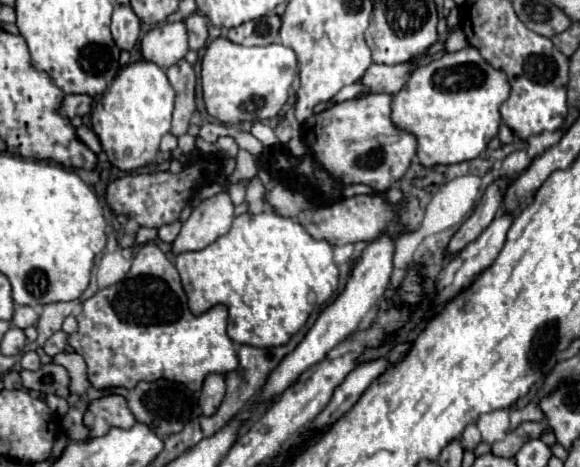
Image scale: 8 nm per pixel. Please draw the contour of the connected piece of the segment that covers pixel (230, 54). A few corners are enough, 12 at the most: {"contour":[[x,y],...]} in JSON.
{"contour":[[216,37],[202,95],[224,125],[276,117],[296,77],[284,45]]}

